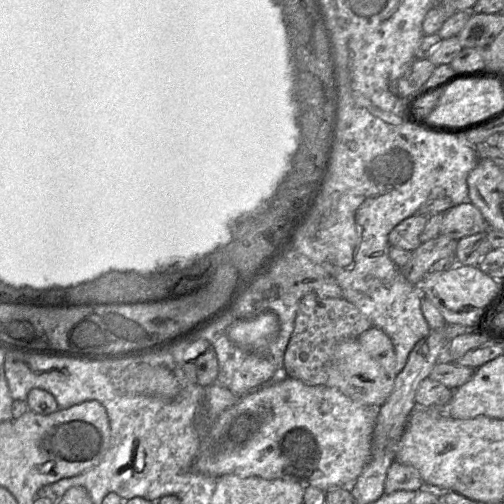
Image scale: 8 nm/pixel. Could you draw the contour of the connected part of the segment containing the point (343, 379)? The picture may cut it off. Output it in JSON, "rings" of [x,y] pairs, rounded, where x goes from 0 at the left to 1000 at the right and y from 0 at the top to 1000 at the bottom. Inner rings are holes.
{"rings":[[[748,649],[712,667],[675,679],[649,726],[647,764],[677,776],[702,796],[752,810],[782,770],[786,750],[786,704],[776,673]]]}

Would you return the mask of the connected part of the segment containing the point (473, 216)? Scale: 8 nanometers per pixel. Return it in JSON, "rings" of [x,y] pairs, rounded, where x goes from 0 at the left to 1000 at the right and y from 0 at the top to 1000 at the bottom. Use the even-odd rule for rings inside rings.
{"rings":[[[935,401],[897,409],[879,423],[875,464],[911,476],[962,460],[968,444],[950,415]]]}

